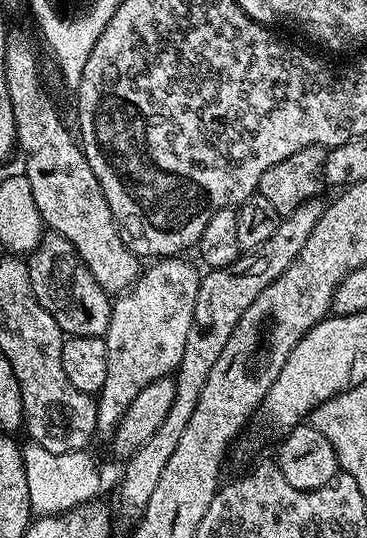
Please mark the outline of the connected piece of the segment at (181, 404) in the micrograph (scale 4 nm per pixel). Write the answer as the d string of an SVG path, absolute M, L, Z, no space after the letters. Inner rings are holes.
M322 199L306 200L280 219L277 230L261 246L244 251L233 262L224 268L212 268L200 279L197 290L197 306L193 306L193 326L189 326L189 338L185 338L185 354L181 354L179 367L173 373L175 393L173 406L169 406L169 414L165 414L165 422L157 426L157 434L149 438L132 456L126 457L123 477L119 480L119 508L131 519L138 521L145 506L149 506L157 482L161 479L161 470L165 470L165 462L177 450L177 441L188 424L193 409L197 406L197 398L201 390L205 390L205 382L209 378L209 370L213 370L213 362L221 358L221 350L225 350L225 342L229 342L229 334L241 322L241 314L253 306L253 298L265 290L297 258L305 246L309 234L313 234L313 226L321 222L325 204ZM208 275L208 276L207 276Z

